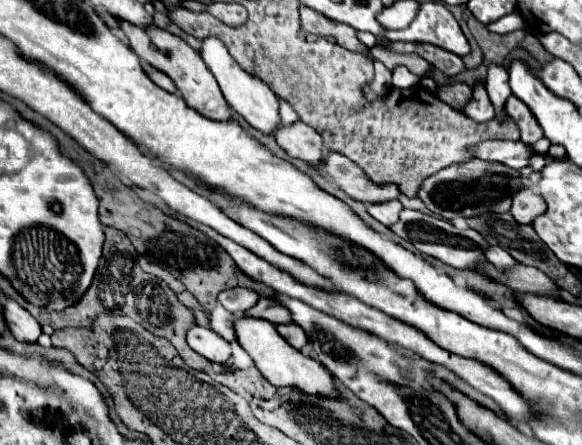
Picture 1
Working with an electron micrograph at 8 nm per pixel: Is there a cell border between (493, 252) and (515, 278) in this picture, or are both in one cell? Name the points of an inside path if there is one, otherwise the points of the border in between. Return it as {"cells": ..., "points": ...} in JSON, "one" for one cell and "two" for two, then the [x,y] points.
{"cells":"two","points":[[487,261],[491,266],[496,267],[496,269],[500,270],[501,272],[512,270],[514,267],[516,267],[516,265],[519,264]]}

